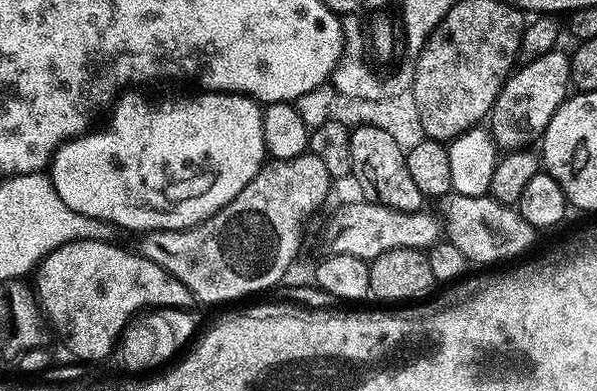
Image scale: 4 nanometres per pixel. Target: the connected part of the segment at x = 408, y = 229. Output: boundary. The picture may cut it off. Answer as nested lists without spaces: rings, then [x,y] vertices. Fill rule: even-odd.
[[[373,201],[346,203],[326,223],[322,231],[322,251],[327,255],[352,253],[352,257],[364,260],[380,257],[388,249],[416,249],[421,251],[430,248],[439,240],[440,223],[429,215],[426,209],[421,211],[401,211],[385,207]]]

